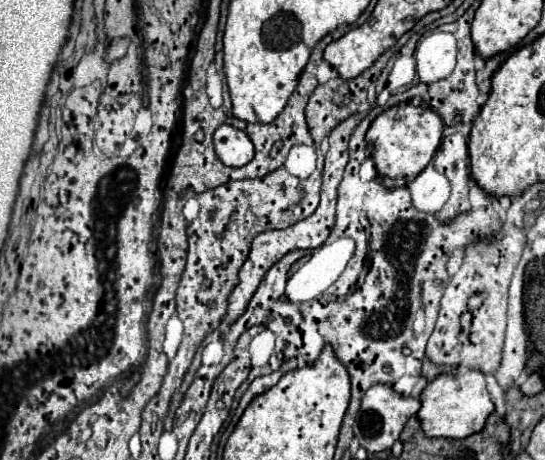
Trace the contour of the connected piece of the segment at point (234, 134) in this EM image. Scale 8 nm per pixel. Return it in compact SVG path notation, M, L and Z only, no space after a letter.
M220 125L216 129L214 149L218 159L230 167L244 167L254 157L254 145L248 135L232 125Z

